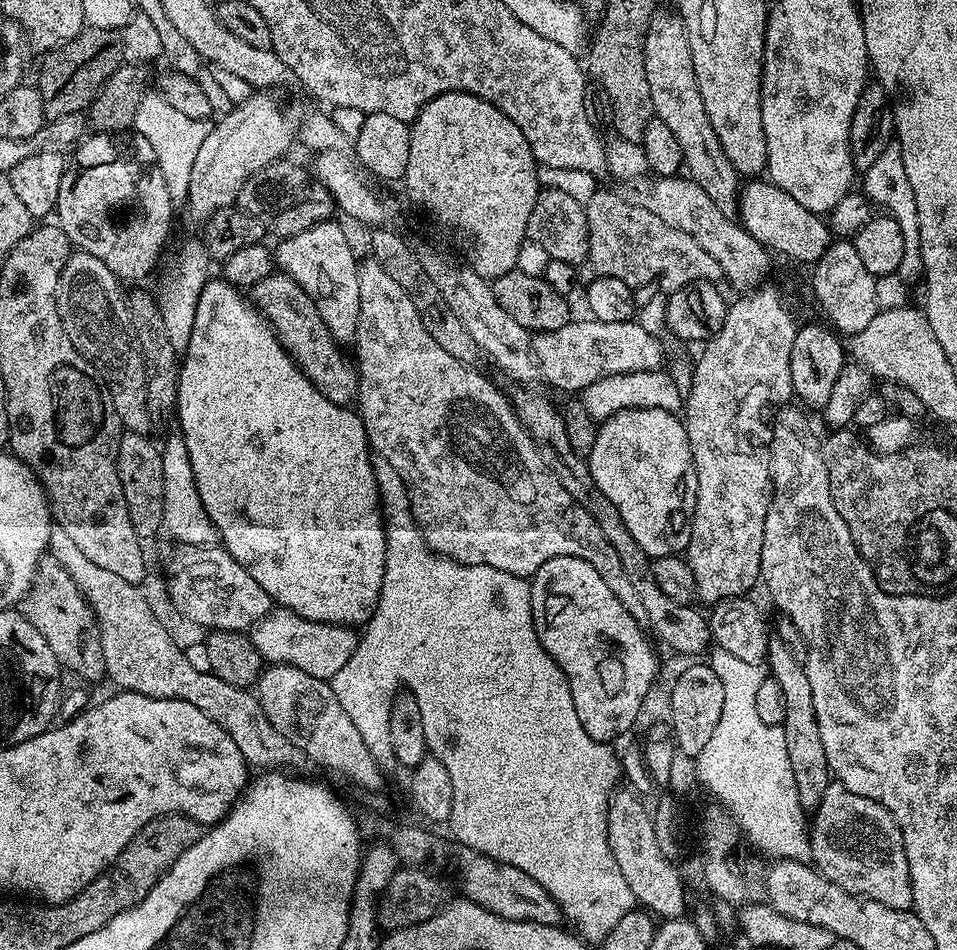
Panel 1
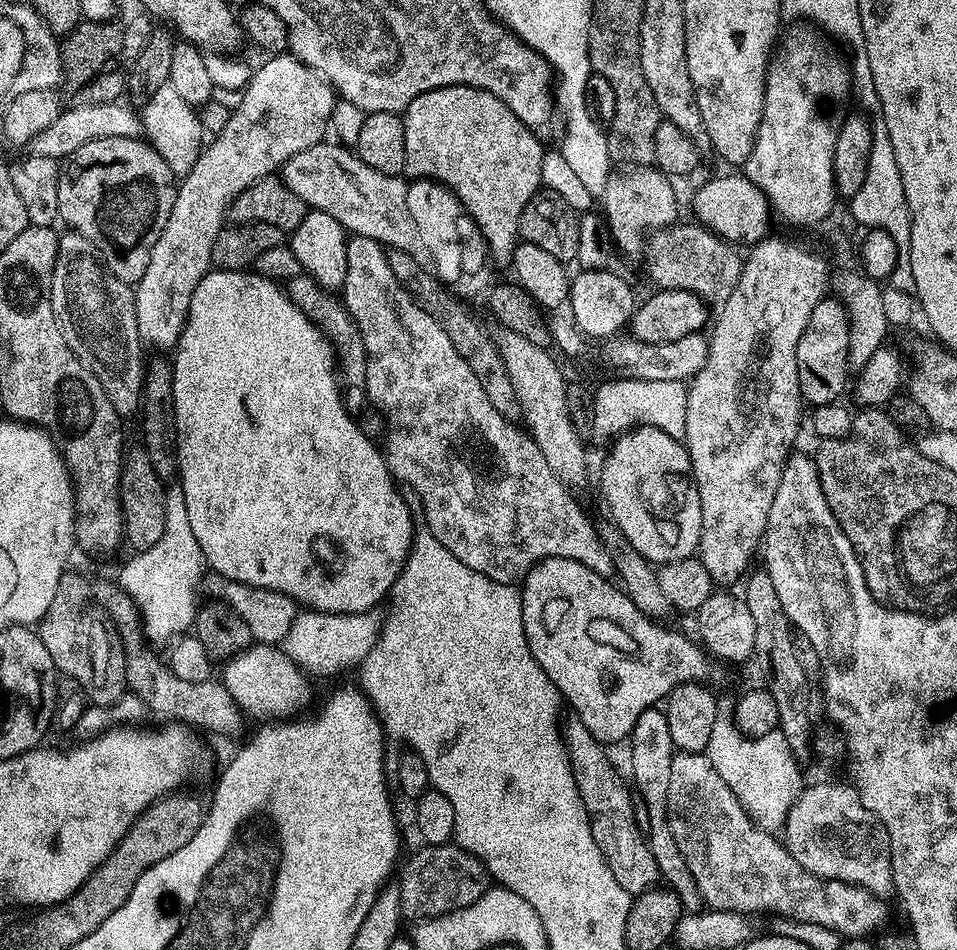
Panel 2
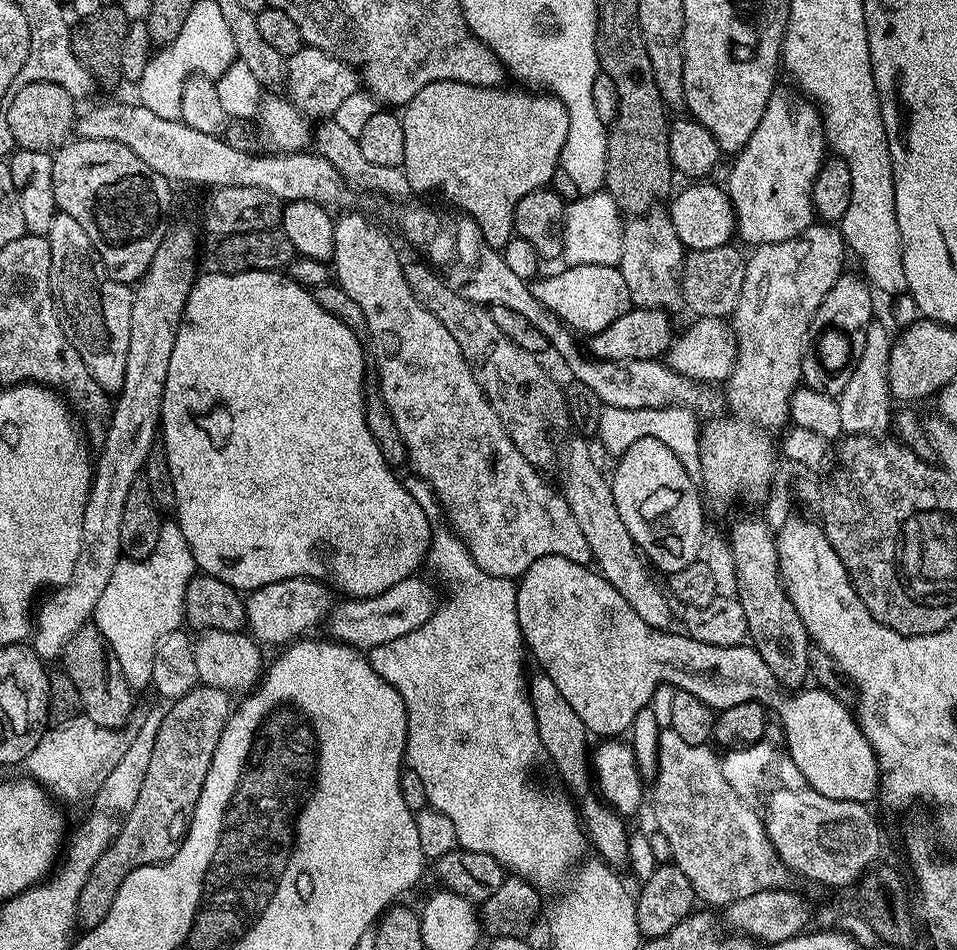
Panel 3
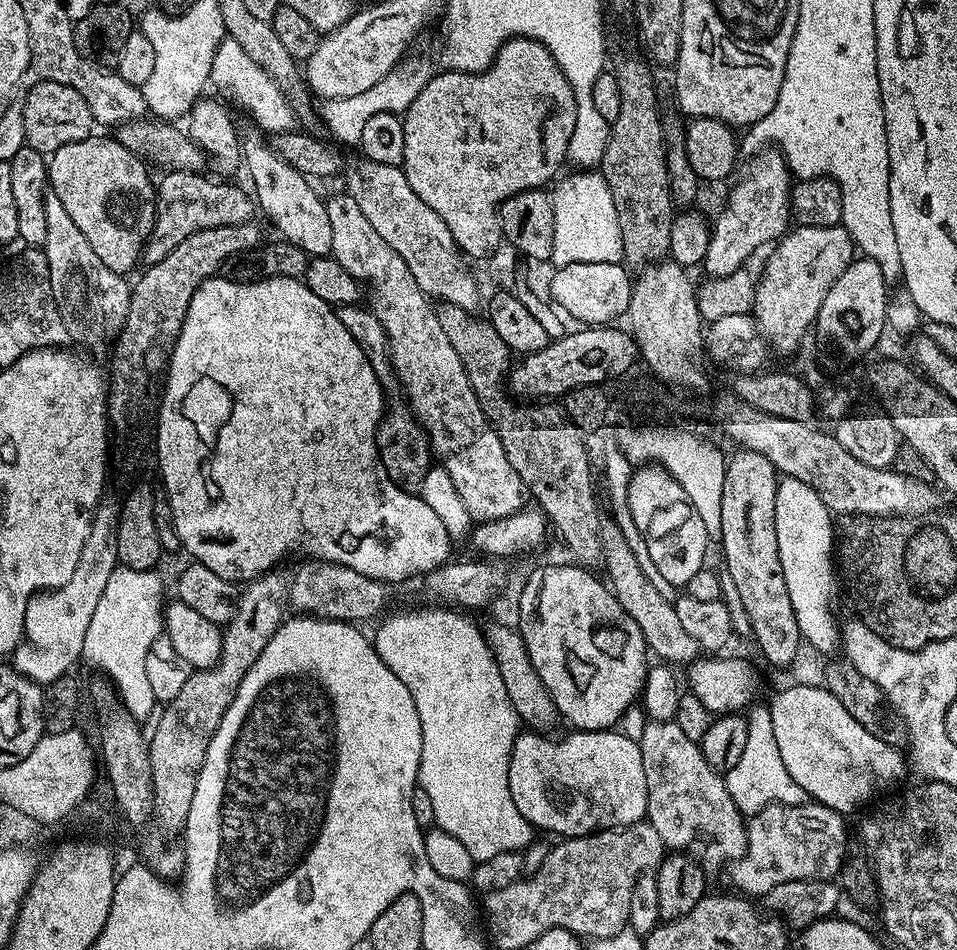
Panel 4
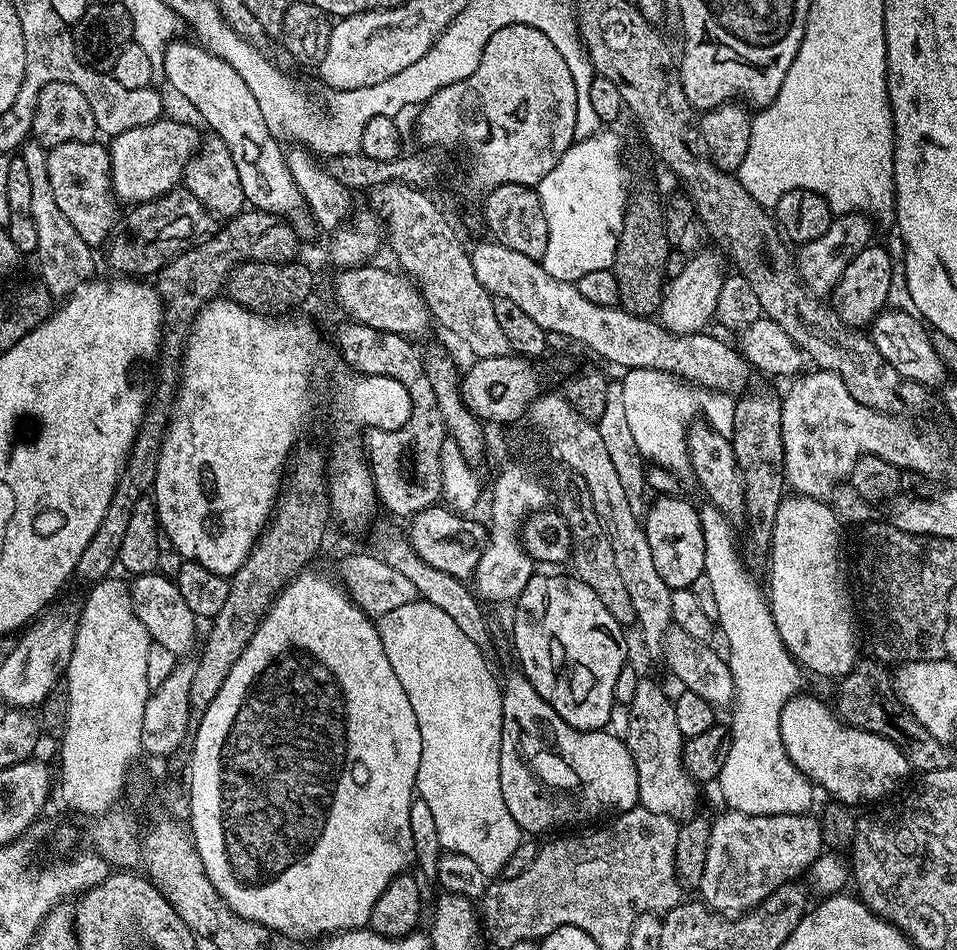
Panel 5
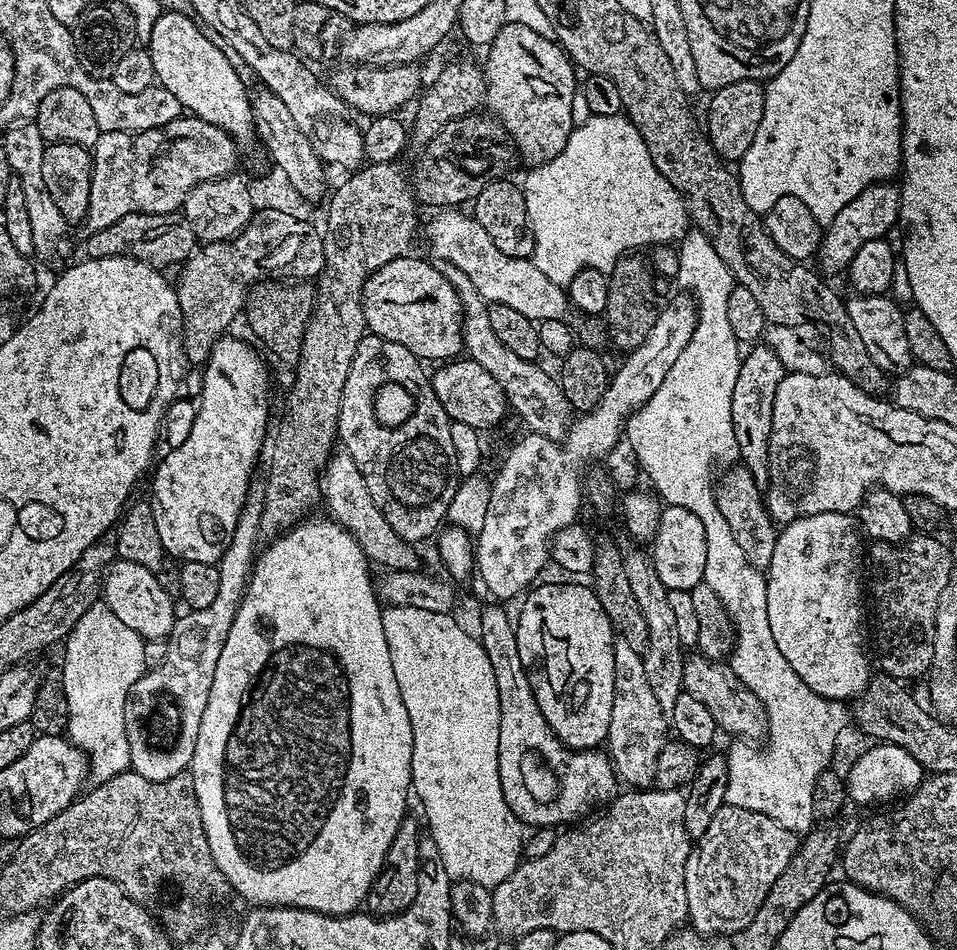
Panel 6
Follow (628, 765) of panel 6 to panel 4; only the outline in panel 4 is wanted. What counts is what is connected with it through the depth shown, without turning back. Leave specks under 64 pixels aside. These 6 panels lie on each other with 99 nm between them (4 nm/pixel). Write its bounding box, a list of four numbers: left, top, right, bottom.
[638,719,748,873]

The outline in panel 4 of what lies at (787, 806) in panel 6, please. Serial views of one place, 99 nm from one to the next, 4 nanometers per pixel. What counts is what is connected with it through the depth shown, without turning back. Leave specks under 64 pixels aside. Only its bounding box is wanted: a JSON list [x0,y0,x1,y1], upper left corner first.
[724,721,807,816]

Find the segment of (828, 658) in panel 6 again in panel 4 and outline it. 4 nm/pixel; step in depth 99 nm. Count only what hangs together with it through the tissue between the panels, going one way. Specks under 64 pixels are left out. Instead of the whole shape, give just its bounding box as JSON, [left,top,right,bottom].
[774,477,841,652]

